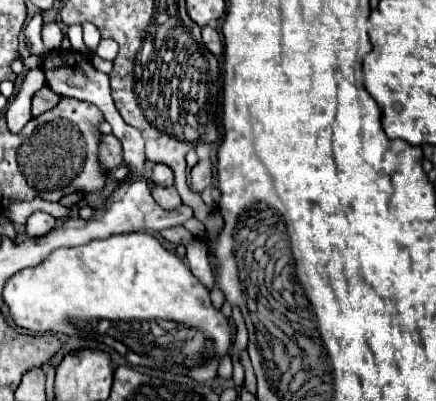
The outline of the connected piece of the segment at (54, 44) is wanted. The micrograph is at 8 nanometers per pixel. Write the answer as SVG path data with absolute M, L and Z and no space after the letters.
M44 24L42 26L42 42L46 50L60 50L60 42L62 42L62 30L58 24Z

